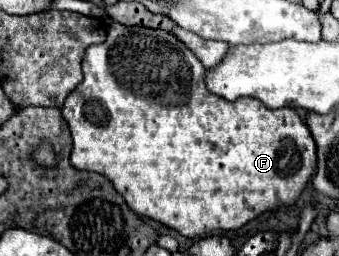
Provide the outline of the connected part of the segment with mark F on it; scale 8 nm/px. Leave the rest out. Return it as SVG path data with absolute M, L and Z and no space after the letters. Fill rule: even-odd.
M114 21L108 27L106 41L86 49L86 55L82 61L82 71L84 71L84 81L74 89L74 93L68 95L68 99L62 107L62 115L68 121L70 131L72 131L72 139L74 139L72 165L76 169L102 173L104 177L108 177L114 183L114 187L118 189L118 193L122 193L122 197L126 199L126 203L130 205L130 209L134 213L146 215L154 221L160 221L160 223L176 229L184 237L202 237L202 235L208 235L216 229L236 231L266 211L292 207L296 203L296 199L300 197L302 189L306 187L306 183L314 175L316 143L312 139L310 129L306 127L306 123L300 119L300 115L294 109L282 107L278 111L272 111L272 109L266 109L266 105L262 105L262 101L256 101L256 99L244 97L244 99L236 99L234 103L230 103L218 95L208 93L204 89L206 87L204 85L206 67L196 59L196 55L182 41L178 41L168 31L146 29L146 27L126 27L126 25L120 25Z

